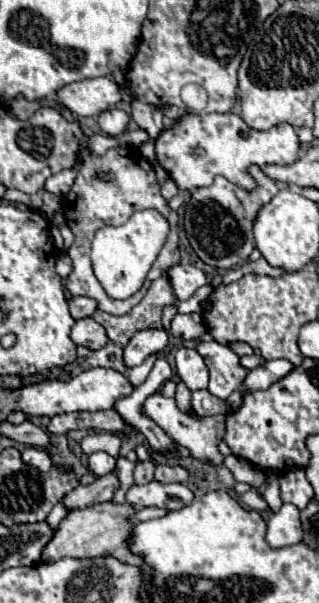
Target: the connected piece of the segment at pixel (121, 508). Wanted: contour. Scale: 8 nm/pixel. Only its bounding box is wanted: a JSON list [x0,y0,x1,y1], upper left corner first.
[42,503,142,565]

